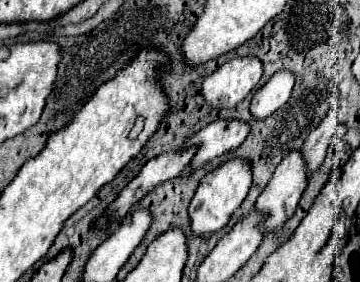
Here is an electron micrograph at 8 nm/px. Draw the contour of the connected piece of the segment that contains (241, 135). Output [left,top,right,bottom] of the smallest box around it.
[185,118,251,168]

